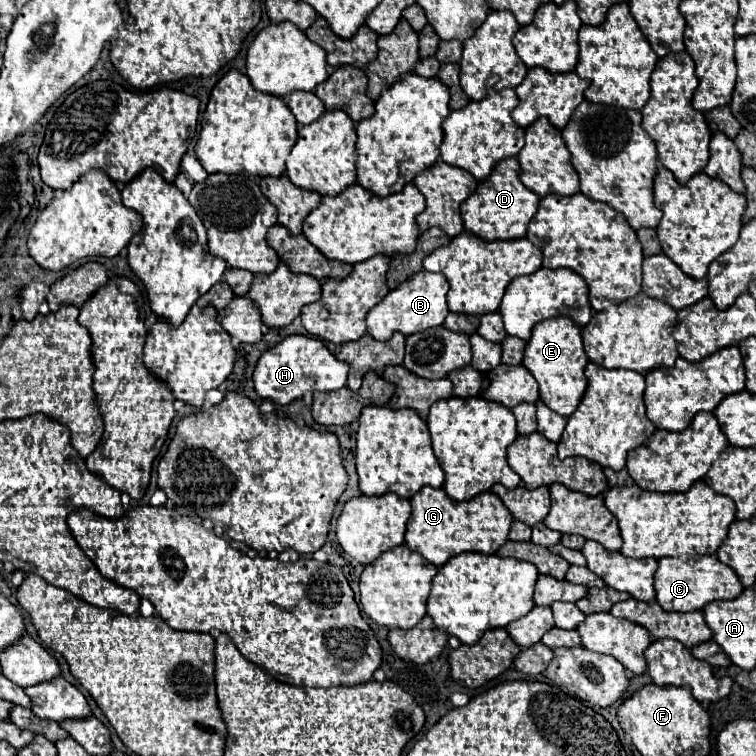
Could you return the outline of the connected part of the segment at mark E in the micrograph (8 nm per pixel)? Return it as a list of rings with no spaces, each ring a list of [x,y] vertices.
[[[564,315],[540,321],[534,327],[522,361],[522,365],[534,375],[534,379],[540,385],[540,399],[562,417],[568,417],[578,407],[582,393],[586,391],[586,375],[584,375],[586,363],[588,357],[582,347],[580,327],[570,317]]]

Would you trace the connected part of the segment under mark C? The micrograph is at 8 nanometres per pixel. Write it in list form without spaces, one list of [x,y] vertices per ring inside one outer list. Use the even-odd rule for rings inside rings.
[[[704,555],[698,559],[688,557],[660,559],[654,575],[654,589],[656,589],[656,601],[664,611],[698,611],[710,601],[738,597],[744,587],[734,569],[718,561],[718,557]]]

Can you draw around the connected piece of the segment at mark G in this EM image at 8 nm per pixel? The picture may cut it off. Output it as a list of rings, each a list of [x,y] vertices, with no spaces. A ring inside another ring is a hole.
[[[422,487],[412,499],[412,517],[406,529],[406,545],[420,553],[424,559],[442,567],[450,557],[476,551],[492,555],[508,541],[508,529],[514,517],[508,513],[506,505],[492,491],[484,491],[470,501],[454,501],[442,489]]]

